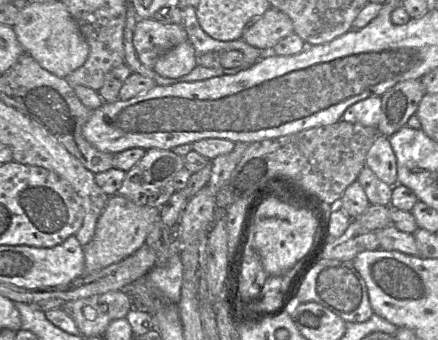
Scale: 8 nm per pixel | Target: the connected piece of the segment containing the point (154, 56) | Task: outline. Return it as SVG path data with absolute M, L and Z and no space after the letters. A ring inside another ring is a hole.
M152 18L139 19L132 38L138 60L149 69L162 54L185 41L188 37L183 24L165 24Z

